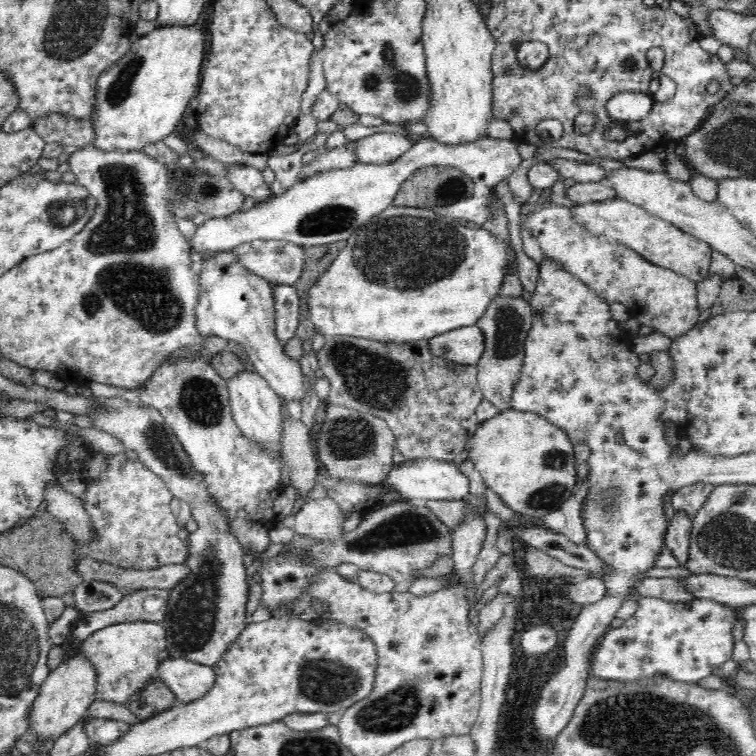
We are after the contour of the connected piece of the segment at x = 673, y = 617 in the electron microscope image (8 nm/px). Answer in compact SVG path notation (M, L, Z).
M642 597L632 618L602 635L592 656L592 672L604 680L618 682L661 676L674 682L696 683L713 675L717 666L732 658L732 628L738 621L736 610L710 599L695 598L686 608L681 602Z

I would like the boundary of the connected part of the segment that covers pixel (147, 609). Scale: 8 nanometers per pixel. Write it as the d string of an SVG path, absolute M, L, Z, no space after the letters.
M146 588L124 594L122 600L109 610L84 614L71 636L78 642L88 640L92 633L126 622L163 622L170 591Z

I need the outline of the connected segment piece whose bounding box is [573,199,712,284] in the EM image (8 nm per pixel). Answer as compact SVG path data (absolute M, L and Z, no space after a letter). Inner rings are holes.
M623 199L577 204L573 208L574 218L582 223L586 230L598 237L629 246L655 266L676 271L677 274L694 280L696 284L709 276L711 246L694 235L680 230L674 223L650 215L640 206Z

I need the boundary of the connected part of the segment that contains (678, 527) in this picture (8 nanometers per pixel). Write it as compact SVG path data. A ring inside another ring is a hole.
M675 513L665 533L664 546L672 551L672 555L678 560L678 566L687 566L692 521L686 513Z

